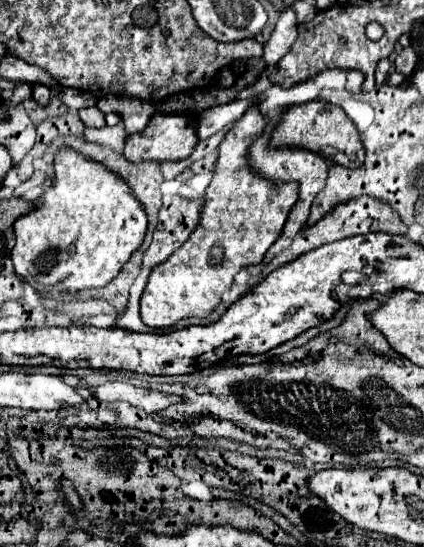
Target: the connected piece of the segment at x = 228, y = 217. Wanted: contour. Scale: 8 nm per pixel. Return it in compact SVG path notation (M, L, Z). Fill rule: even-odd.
M251 105L221 141L197 229L189 237L189 243L153 269L143 291L141 321L145 325L165 329L187 317L209 317L221 303L223 291L233 285L235 275L249 265L259 265L267 249L281 235L289 211L297 201L297 187L293 187L293 183L289 183L289 187L269 187L269 183L257 179L257 175L249 171L245 151L263 129L265 117L259 113L257 105Z

